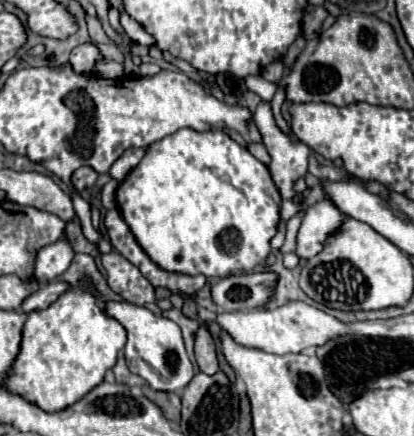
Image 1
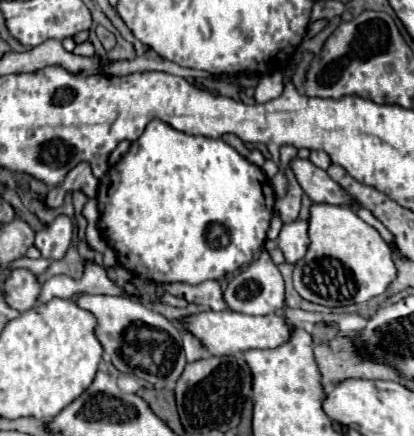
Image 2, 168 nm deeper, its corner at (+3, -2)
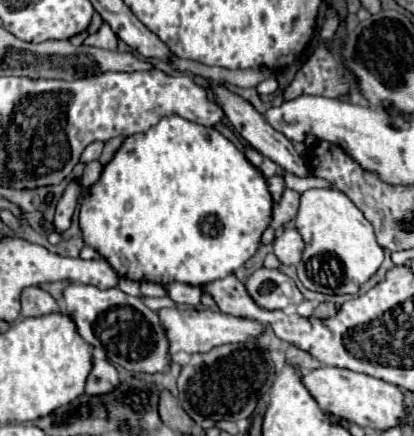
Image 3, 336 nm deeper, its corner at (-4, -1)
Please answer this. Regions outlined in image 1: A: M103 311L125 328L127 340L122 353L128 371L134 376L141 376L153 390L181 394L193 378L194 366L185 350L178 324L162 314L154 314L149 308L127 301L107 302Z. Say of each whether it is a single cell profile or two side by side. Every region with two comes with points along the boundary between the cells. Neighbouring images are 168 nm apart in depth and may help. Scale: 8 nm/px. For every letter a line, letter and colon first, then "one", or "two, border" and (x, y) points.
A: one

